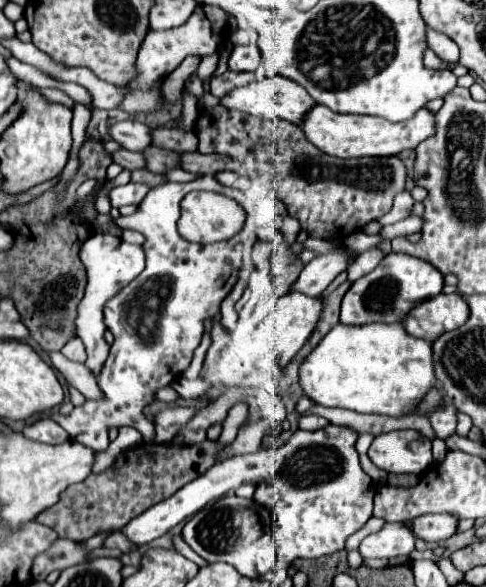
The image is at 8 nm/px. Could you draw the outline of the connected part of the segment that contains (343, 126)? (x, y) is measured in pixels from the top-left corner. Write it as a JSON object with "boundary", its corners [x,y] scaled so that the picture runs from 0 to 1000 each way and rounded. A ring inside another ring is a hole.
{"boundary":[[[650,179],[626,199],[617,216],[630,227],[638,244],[646,244],[658,257],[683,267],[700,267],[700,271],[798,267],[798,264],[823,264],[827,257],[840,257],[840,254],[856,254],[860,244],[889,233],[897,227],[897,199],[889,189],[872,182],[848,203],[807,210],[807,206],[761,199],[761,196],[704,196],[704,193],[679,189],[667,179]]]}

